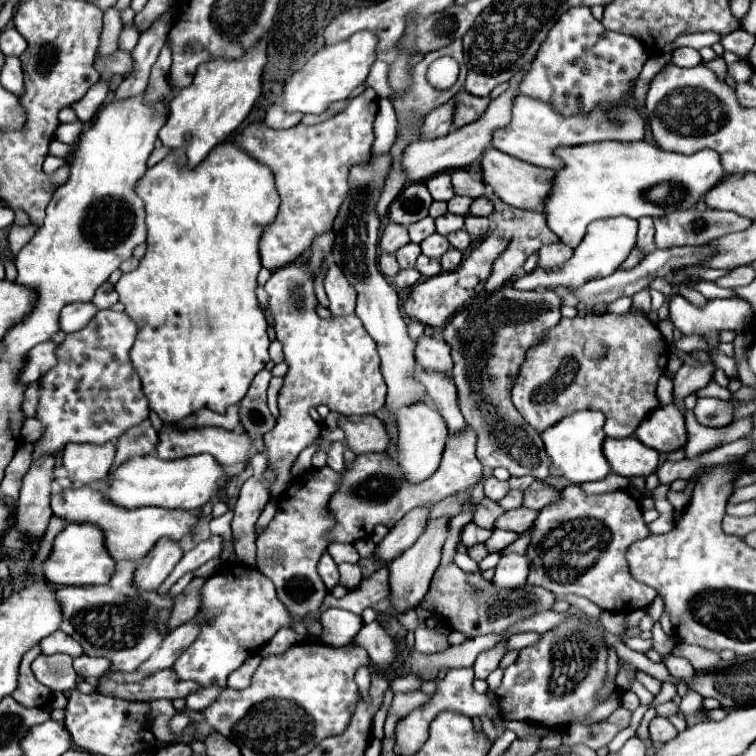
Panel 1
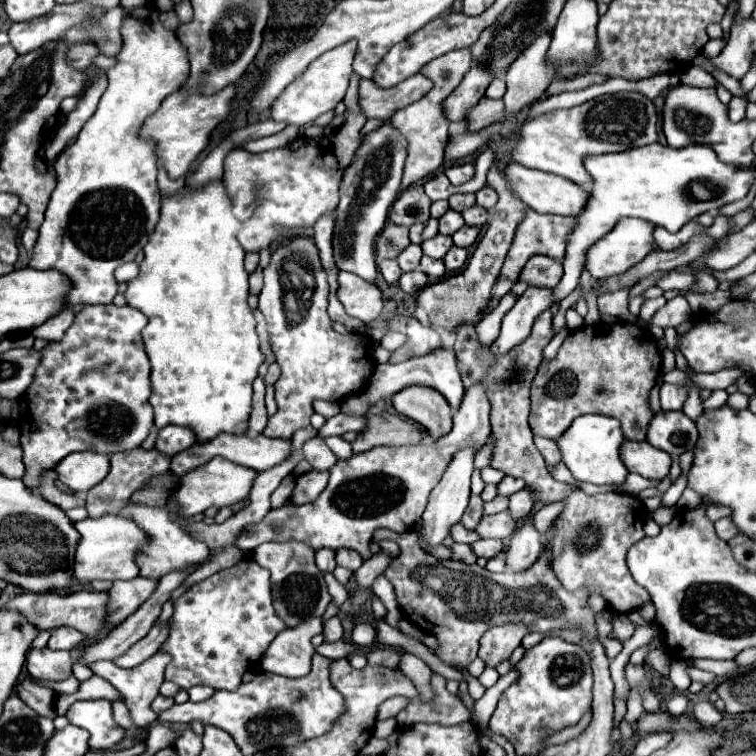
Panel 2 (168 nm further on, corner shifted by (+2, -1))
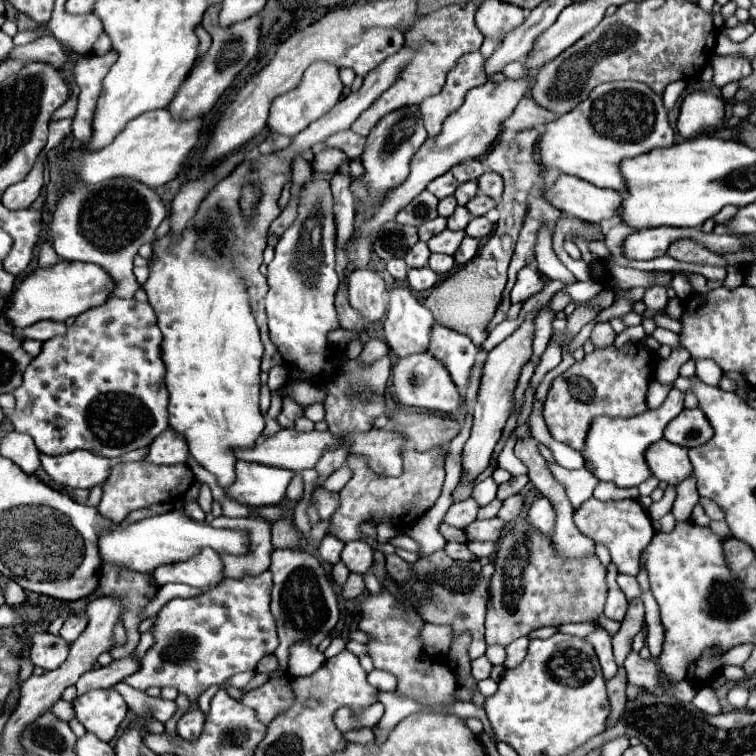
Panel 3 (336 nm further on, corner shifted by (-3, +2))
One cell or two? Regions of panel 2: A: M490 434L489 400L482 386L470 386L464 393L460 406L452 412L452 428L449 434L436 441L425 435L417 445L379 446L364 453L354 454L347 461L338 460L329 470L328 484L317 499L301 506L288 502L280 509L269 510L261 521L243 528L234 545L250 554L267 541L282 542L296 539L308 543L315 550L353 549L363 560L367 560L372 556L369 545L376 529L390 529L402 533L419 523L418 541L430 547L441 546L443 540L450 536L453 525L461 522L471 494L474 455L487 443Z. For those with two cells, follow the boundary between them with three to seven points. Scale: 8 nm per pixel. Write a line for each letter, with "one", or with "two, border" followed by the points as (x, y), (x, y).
A: two, border (475, 452), (465, 447), (452, 457), (428, 495), (419, 522)

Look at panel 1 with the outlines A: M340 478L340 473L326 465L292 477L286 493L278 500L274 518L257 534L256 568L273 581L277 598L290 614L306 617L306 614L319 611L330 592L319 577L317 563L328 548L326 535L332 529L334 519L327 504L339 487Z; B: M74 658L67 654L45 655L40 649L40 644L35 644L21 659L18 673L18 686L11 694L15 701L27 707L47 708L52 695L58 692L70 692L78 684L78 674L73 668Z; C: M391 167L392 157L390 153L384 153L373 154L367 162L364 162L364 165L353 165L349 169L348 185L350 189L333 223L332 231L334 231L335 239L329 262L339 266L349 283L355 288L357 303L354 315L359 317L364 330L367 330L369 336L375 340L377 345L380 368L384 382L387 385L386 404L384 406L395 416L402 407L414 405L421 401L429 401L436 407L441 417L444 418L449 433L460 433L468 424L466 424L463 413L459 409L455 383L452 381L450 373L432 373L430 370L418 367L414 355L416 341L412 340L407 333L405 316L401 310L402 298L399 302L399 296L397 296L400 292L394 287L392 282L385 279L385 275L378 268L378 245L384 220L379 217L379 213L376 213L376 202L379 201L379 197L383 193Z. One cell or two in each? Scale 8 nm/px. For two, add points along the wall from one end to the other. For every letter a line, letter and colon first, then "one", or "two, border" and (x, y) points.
A: one
B: two, border (41, 652), (31, 663), (31, 671), (39, 681), (54, 692)
C: two, border (418, 368), (413, 371), (412, 375), (421, 384), (429, 400)

